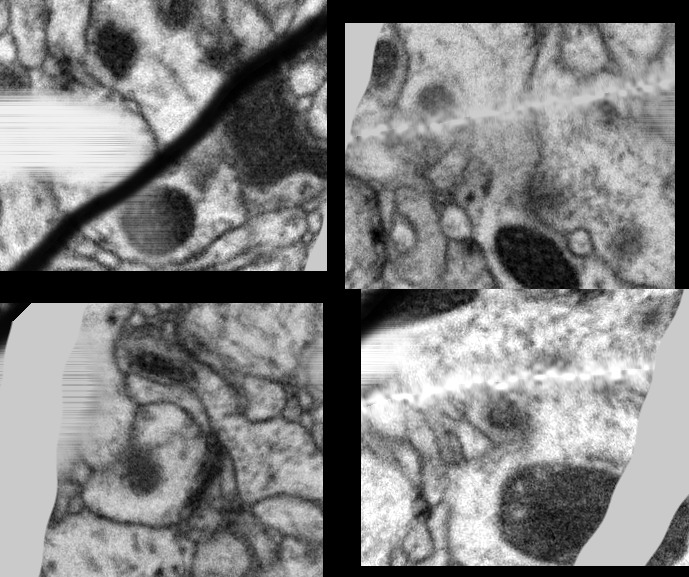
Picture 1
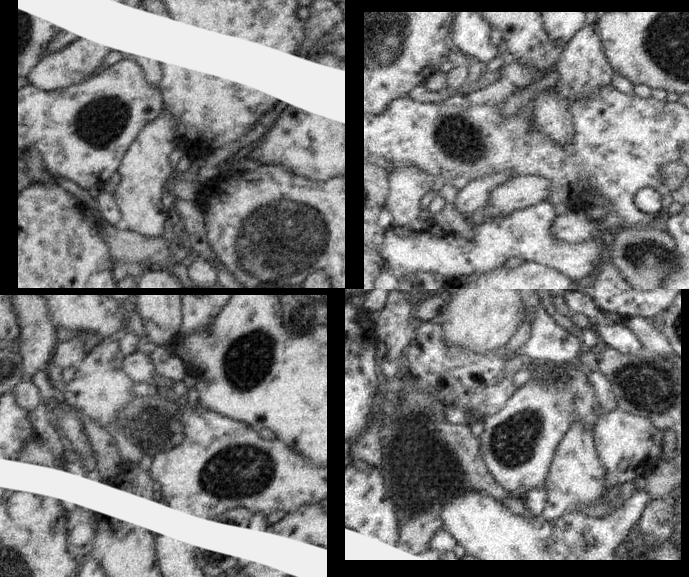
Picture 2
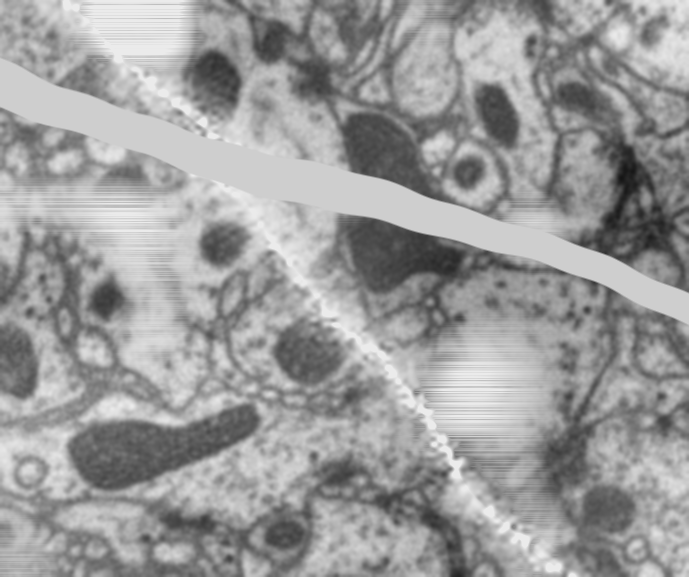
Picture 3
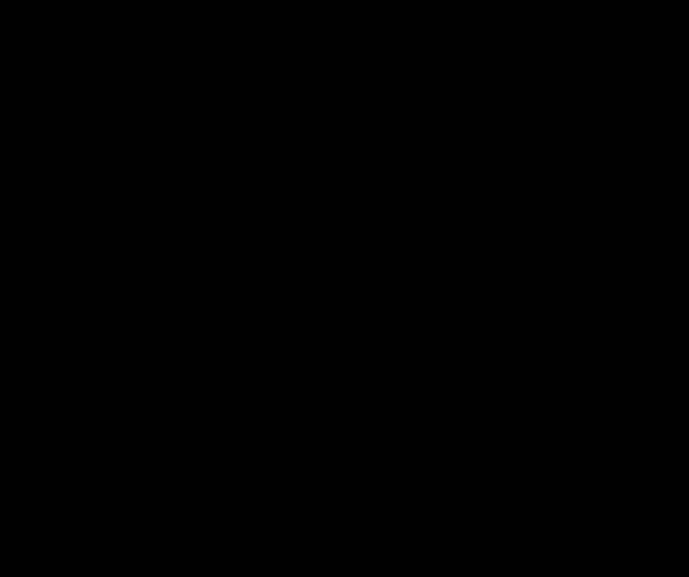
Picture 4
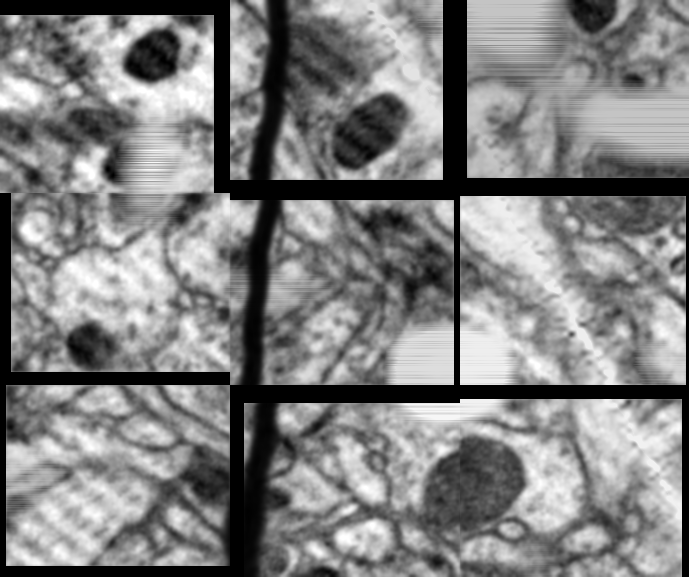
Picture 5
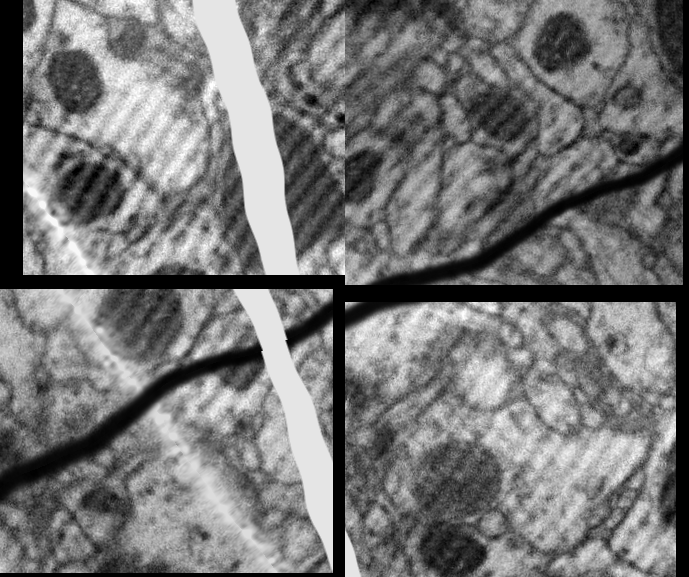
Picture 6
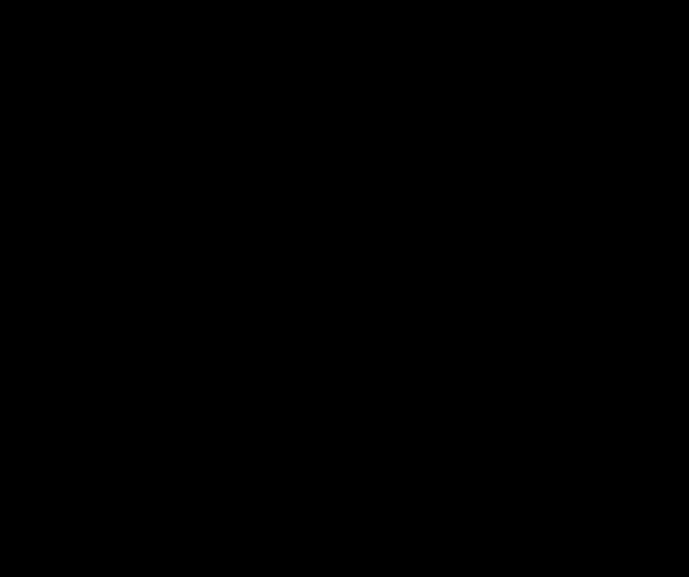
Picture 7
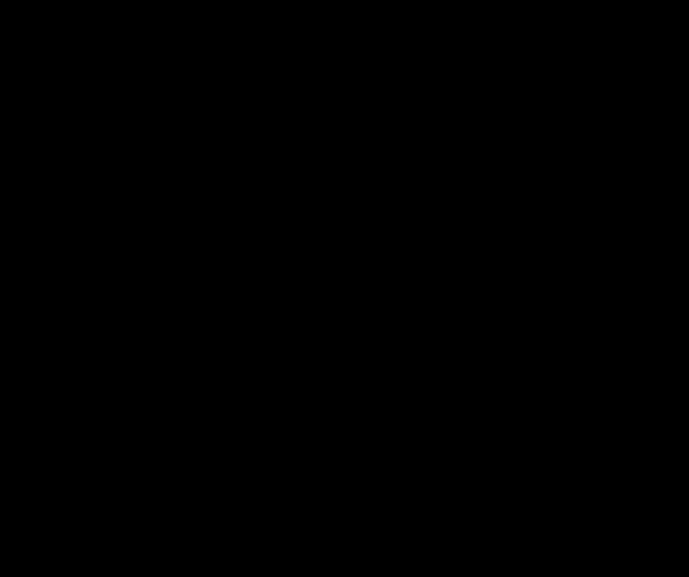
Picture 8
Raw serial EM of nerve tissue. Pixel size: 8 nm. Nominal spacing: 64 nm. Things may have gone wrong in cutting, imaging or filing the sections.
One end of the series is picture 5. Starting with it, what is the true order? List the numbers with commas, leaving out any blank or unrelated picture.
5, 2, 6, 3, 1

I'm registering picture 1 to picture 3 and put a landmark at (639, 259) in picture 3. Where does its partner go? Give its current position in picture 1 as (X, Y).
(217, 546)

